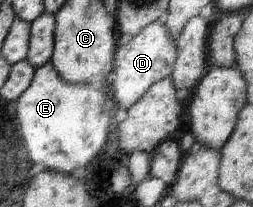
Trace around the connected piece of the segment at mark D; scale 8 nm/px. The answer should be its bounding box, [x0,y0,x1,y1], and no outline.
[112,20,179,111]

